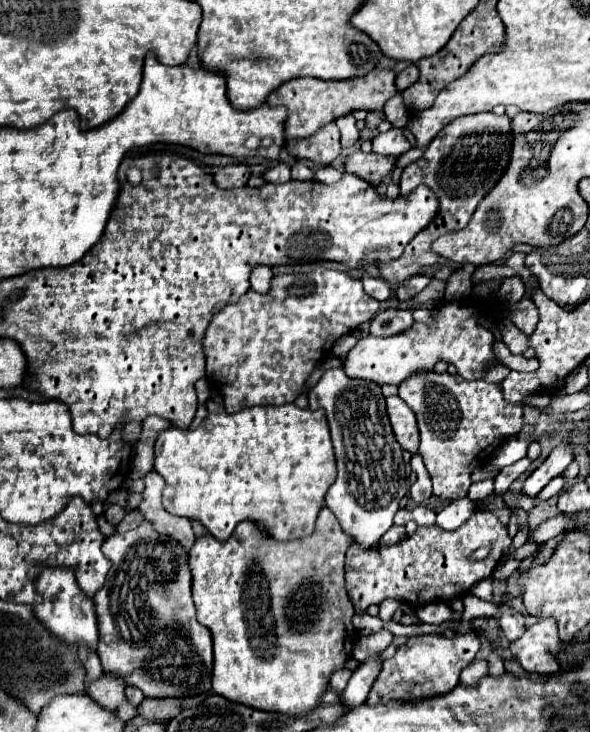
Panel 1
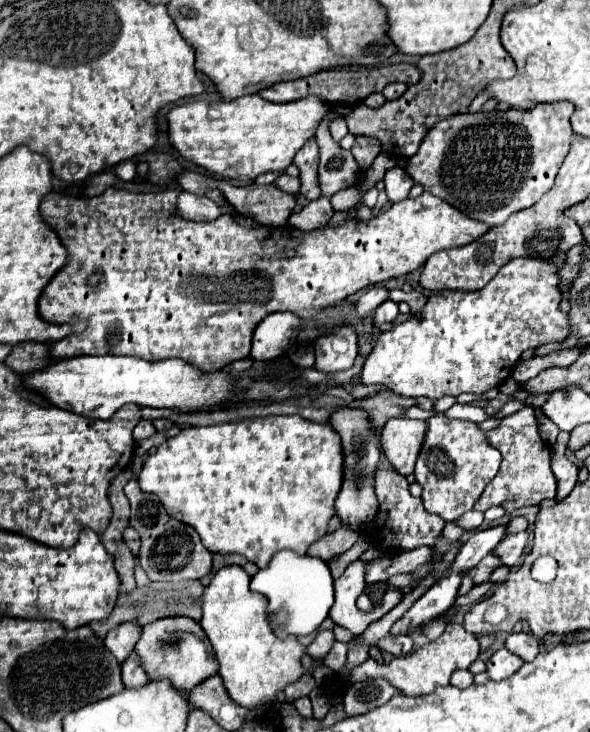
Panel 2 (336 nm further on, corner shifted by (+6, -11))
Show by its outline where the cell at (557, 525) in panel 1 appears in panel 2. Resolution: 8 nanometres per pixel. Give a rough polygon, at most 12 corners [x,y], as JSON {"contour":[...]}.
{"contour":[[529,532],[507,535],[493,550],[503,564],[521,562]]}

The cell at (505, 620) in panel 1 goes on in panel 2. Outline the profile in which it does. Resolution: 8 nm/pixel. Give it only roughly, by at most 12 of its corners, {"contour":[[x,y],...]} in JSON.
{"contour":[[511,632],[505,648],[525,662],[539,652],[533,634]]}

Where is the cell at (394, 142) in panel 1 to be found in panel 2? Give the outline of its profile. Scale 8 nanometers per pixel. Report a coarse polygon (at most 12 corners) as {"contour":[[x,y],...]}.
{"contour":[[399,166],[385,174],[391,202],[405,200],[413,180]]}

